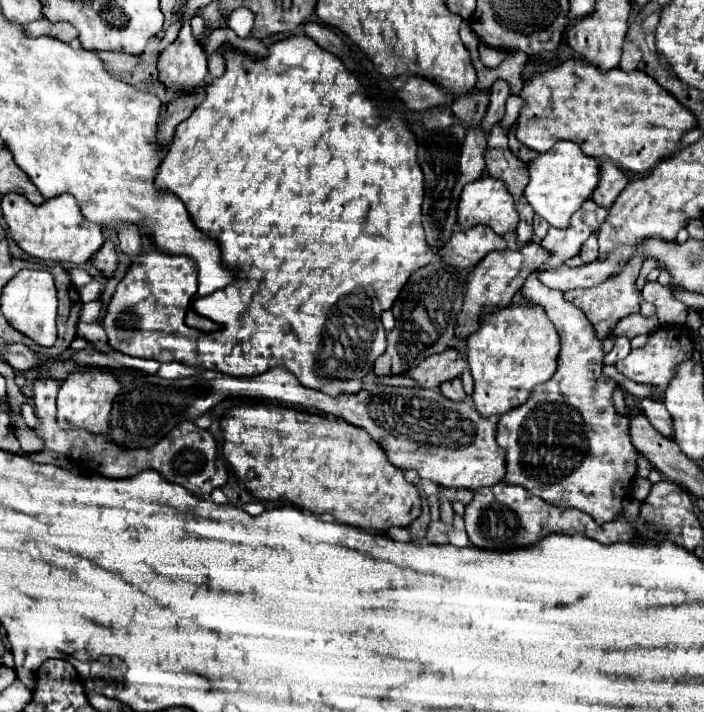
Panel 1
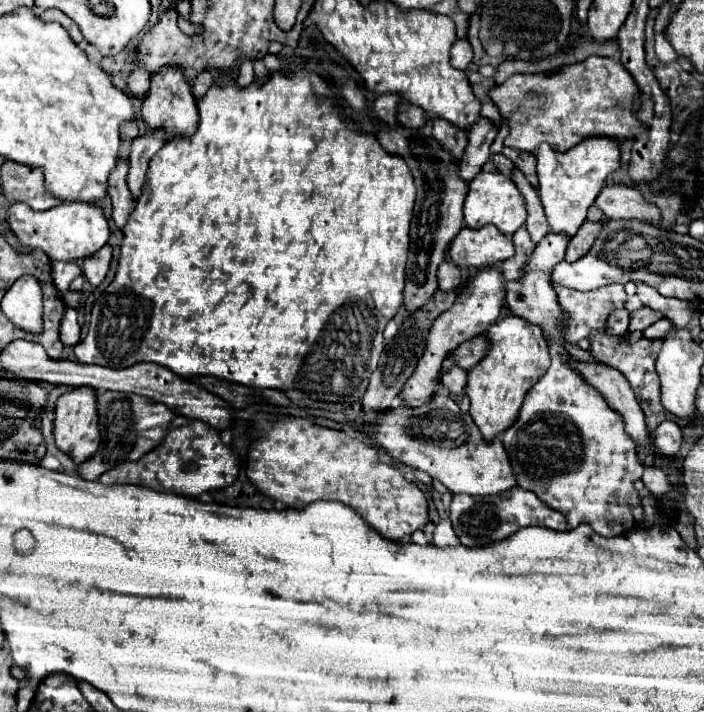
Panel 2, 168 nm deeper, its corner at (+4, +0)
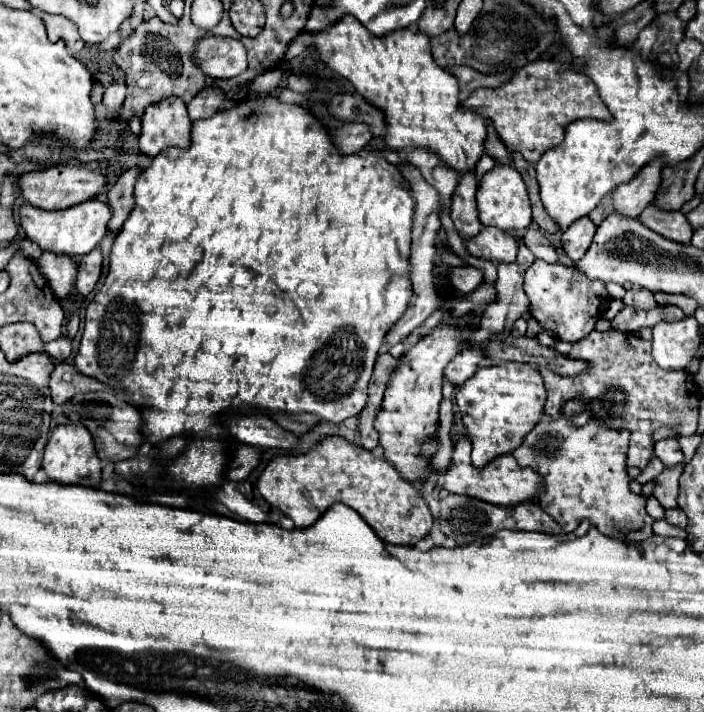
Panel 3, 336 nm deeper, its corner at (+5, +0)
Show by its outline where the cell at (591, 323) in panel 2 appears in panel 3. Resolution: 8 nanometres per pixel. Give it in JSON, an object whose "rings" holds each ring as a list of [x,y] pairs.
{"rings":[[[536,259],[534,265],[528,267],[524,291],[530,301],[528,309],[536,317],[536,321],[546,331],[554,333],[560,341],[570,343],[580,341],[594,329],[610,299],[604,283],[586,279],[580,271],[574,271],[574,267],[562,267],[558,263],[546,263],[542,259]]]}

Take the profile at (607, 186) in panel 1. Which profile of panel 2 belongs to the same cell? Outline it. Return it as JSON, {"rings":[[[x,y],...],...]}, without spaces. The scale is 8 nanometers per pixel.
{"rings":[[[605,185],[599,193],[595,205],[609,217],[609,219],[637,219],[649,221],[661,227],[661,211],[655,203],[647,201],[635,187],[627,185]]]}

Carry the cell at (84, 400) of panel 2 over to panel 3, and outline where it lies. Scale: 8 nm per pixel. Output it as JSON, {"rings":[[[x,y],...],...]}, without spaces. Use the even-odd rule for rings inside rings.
{"rings":[[[70,421],[70,423],[58,425],[56,429],[52,429],[46,451],[44,451],[42,467],[46,469],[48,477],[58,483],[78,483],[78,485],[90,485],[90,487],[100,485],[102,465],[96,455],[96,447],[92,443],[92,435],[80,423]],[[80,481],[88,481],[88,483],[80,483]]]}

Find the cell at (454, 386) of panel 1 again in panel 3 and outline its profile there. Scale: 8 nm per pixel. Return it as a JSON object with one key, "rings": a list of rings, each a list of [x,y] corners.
{"rings":[[[466,345],[466,347],[446,365],[444,377],[446,377],[452,385],[460,387],[468,377],[472,377],[472,375],[476,373],[478,363],[482,361],[482,357],[484,357],[482,349],[470,349],[470,347]]]}

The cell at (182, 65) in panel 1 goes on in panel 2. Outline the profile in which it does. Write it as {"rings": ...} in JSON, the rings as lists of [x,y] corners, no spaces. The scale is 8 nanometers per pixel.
{"rings":[[[173,67],[161,69],[157,75],[151,77],[149,95],[141,103],[141,119],[149,131],[163,129],[169,139],[173,137],[189,137],[195,133],[199,117],[195,109],[195,97],[191,95],[191,85],[183,81],[183,73]]]}

